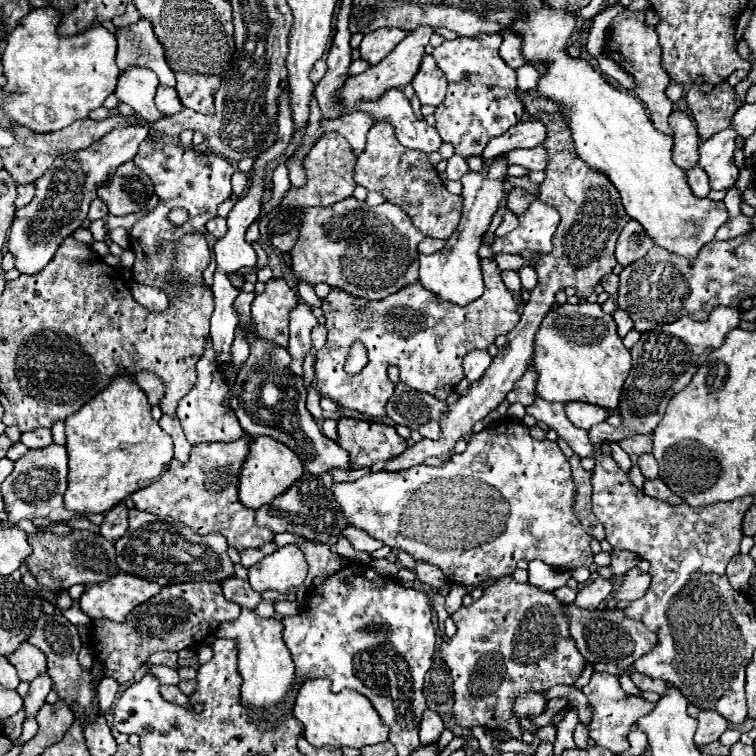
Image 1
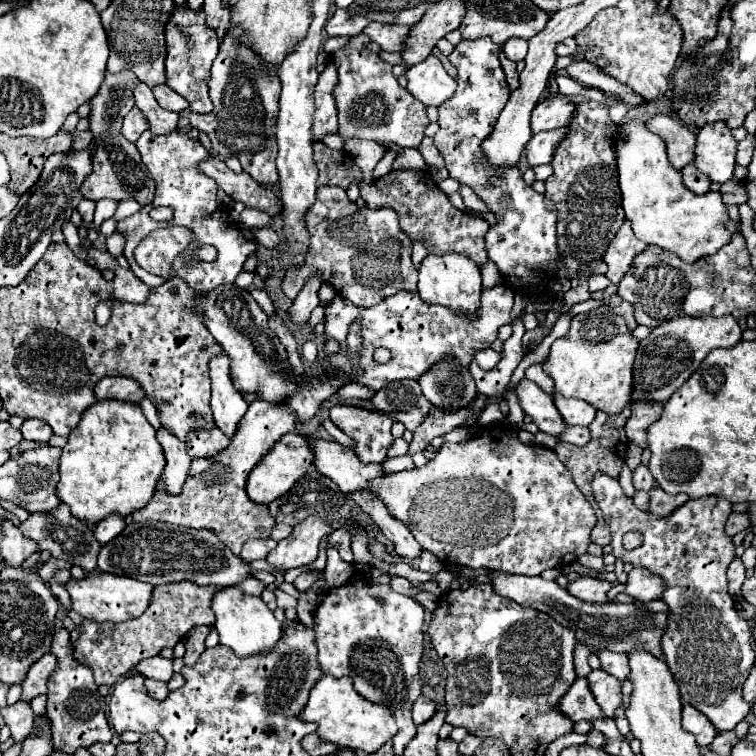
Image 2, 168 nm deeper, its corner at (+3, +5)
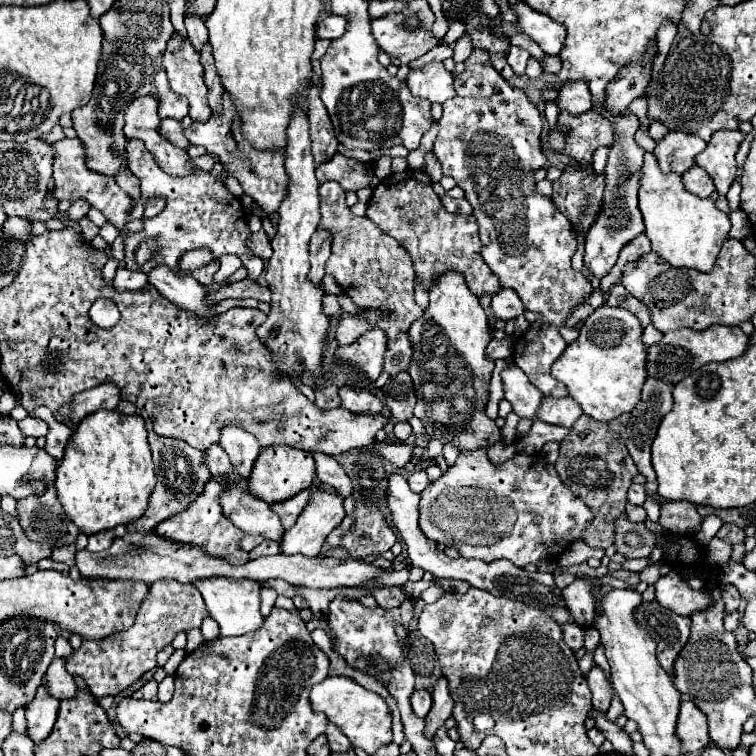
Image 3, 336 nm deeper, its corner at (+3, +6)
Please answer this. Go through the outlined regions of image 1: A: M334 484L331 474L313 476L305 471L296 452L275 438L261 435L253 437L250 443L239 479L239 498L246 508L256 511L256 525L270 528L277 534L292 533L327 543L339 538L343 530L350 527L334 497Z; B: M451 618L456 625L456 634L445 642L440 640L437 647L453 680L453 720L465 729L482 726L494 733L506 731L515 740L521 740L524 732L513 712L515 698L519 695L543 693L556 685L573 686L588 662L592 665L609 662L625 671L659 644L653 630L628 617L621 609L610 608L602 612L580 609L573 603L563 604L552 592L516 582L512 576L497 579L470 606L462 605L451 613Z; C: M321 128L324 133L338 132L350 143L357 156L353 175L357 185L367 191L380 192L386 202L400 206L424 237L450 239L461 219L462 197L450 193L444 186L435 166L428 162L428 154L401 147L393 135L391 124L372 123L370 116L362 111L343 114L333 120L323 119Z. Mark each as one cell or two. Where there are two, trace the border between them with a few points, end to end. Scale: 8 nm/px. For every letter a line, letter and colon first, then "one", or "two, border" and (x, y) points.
A: two, border (305, 471), (280, 495), (273, 497), (266, 504), (255, 510)
B: two, border (563, 604), (562, 611), (568, 619), (569, 634), (574, 640), (577, 651), (586, 663)
C: two, border (373, 123), (366, 131), (364, 149), (357, 157)

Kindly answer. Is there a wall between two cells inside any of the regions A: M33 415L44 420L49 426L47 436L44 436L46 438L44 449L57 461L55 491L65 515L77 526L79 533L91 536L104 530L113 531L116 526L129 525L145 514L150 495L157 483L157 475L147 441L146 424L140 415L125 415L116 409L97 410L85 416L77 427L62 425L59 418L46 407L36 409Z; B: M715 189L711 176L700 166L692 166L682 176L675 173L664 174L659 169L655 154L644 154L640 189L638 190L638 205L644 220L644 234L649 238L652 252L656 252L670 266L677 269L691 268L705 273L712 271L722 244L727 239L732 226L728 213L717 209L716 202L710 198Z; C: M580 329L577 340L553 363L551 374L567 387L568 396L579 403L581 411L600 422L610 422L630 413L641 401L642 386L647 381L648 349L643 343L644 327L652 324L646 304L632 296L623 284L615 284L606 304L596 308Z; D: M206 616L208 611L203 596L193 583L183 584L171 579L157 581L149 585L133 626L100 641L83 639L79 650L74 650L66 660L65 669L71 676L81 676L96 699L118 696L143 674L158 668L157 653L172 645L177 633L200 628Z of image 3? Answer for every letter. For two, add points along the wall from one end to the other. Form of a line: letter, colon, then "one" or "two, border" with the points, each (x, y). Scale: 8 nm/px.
A: two, border (73, 427), (73, 433), (67, 442), (59, 465)
B: two, border (682, 176), (682, 184), (689, 191), (699, 197), (709, 198)
C: two, border (606, 304), (623, 307), (631, 312), (644, 326)
D: one

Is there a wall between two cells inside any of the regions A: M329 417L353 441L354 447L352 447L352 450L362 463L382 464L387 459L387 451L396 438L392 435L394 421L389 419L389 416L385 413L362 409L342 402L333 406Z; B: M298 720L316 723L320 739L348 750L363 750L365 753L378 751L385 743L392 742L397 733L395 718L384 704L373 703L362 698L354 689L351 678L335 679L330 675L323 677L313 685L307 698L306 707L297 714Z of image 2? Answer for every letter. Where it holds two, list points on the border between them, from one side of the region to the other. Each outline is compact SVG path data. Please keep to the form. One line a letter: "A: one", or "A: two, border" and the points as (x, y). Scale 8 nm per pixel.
A: one
B: one

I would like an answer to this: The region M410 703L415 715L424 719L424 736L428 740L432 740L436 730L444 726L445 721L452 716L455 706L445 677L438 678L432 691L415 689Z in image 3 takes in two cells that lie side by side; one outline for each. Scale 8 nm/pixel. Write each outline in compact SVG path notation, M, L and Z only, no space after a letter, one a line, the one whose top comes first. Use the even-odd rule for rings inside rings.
M445 677L438 678L430 693L432 697L431 710L424 719L424 736L428 740L432 740L436 730L444 726L445 721L452 716L452 710L455 706Z
M415 689L413 694L411 694L410 703L415 715L417 715L418 718L425 719L432 705L430 691Z

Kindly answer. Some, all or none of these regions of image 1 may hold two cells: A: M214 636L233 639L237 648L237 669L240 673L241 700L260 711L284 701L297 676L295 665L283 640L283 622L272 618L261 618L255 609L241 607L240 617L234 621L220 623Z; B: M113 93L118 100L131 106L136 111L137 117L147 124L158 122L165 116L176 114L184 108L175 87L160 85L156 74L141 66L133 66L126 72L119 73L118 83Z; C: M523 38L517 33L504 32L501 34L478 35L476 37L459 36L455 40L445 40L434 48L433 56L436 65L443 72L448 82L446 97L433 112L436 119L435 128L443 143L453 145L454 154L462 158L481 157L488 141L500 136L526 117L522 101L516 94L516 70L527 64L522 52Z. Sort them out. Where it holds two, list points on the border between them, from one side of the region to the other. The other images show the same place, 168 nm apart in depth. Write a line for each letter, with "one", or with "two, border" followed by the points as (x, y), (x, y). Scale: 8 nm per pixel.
A: one
B: two, border (159, 84), (154, 92), (154, 103), (165, 115)
C: two, border (502, 36), (498, 53), (515, 71)

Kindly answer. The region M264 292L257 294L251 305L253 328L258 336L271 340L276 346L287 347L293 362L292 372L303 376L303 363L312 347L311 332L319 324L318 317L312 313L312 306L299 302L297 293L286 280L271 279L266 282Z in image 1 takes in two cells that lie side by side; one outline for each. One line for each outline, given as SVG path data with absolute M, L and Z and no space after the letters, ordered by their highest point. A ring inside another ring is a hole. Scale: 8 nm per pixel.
M268 280L265 288L251 305L253 328L261 338L273 341L276 346L287 347L289 315L299 304L299 297L286 280Z
M299 302L289 315L288 351L292 356L292 372L303 376L303 363L312 347L311 332L319 324L318 317L312 313L312 306Z

